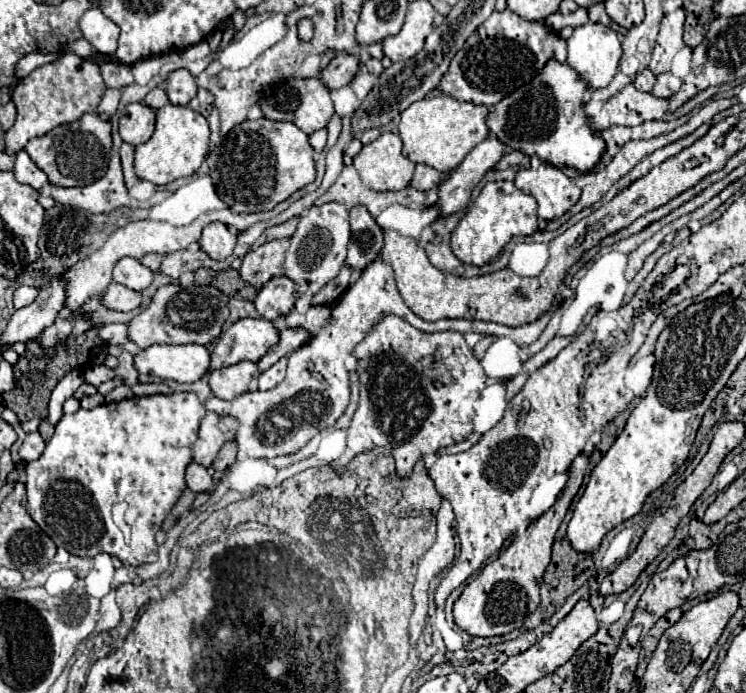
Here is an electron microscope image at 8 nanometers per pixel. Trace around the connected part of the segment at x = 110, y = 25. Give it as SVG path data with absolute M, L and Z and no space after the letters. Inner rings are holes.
M89 8L81 16L79 30L81 30L83 38L97 52L101 52L101 54L115 54L121 30L117 30L117 24L113 20L109 20L99 8Z

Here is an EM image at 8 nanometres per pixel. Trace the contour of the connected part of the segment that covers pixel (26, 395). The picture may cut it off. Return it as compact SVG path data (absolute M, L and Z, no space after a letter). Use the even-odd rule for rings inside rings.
M97 328L85 332L77 338L69 338L65 342L57 344L55 348L41 348L35 340L27 342L25 354L19 356L19 362L13 366L15 368L15 388L1 394L5 406L17 414L19 422L27 422L27 420L39 416L43 420L39 432L45 440L49 440L53 436L53 426L47 422L47 406L49 406L51 392L59 384L59 380L69 372L69 368L83 370L89 366L89 350L93 346L101 346L101 340L97 336ZM37 392L41 394L41 398L37 398Z

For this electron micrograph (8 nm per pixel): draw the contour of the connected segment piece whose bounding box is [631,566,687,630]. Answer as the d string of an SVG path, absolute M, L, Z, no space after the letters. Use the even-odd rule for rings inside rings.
M669 566L665 572L655 574L643 592L635 616L631 624L643 624L643 630L649 630L667 610L677 606L681 582L687 578L687 570L677 570L677 566Z

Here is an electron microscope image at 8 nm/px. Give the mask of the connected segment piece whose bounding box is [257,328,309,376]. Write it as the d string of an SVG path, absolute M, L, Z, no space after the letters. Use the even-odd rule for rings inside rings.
M287 328L287 330L283 330L281 334L279 334L279 342L259 360L259 372L257 372L257 376L261 374L261 372L265 372L269 366L273 366L279 358L283 358L283 356L287 356L289 352L293 352L293 350L297 350L305 340L307 340L307 332L303 330L303 328Z

